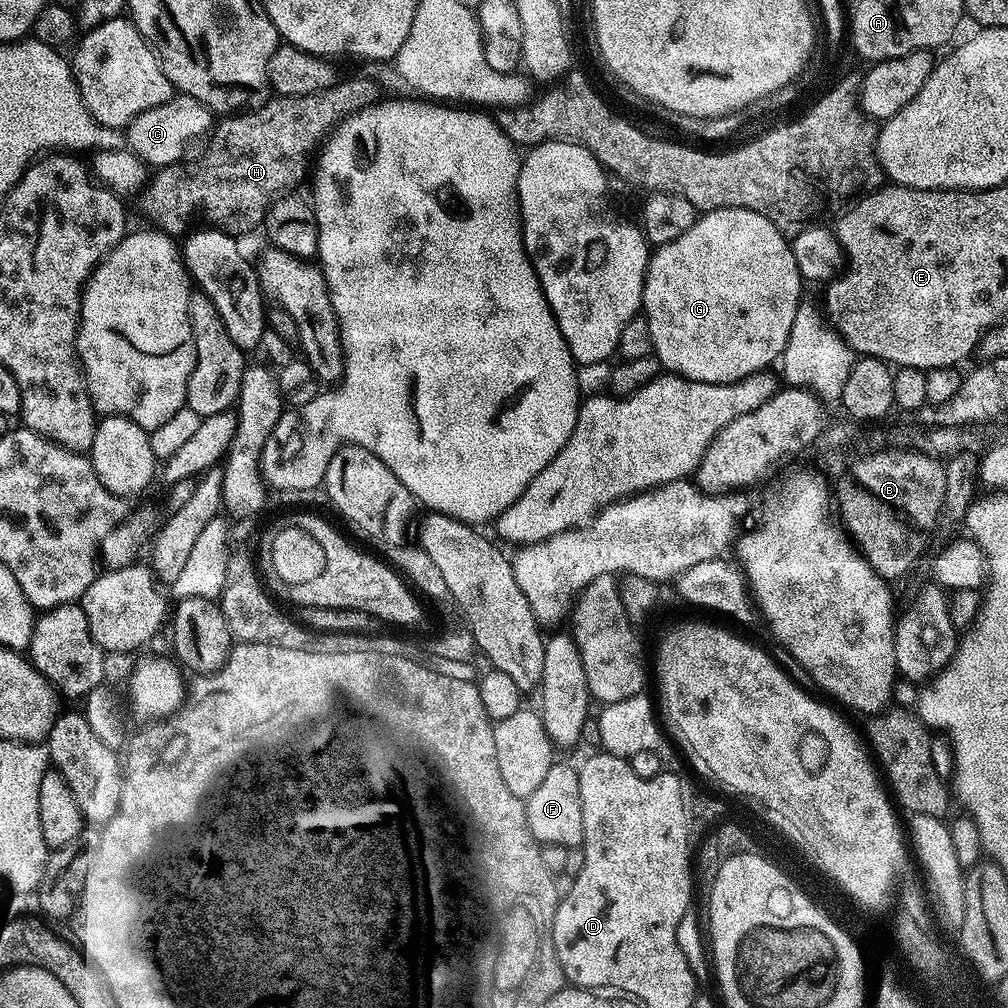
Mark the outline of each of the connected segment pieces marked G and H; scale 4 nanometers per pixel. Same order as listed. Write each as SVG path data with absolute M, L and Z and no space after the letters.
M719 208L713 212L697 215L694 226L690 226L686 234L678 234L674 242L659 245L648 257L648 269L644 275L642 290L642 315L646 326L650 326L652 352L660 359L661 369L684 376L687 380L697 380L707 384L733 384L754 372L775 365L784 355L784 347L790 338L790 326L794 326L794 314L802 303L800 284L802 285L802 277L798 270L798 262L794 262L789 237L780 232L778 226L770 222L770 218L749 208Z
M344 78L329 89L301 96L276 94L263 101L255 110L229 115L221 119L224 120L221 124L219 121L218 127L207 141L208 149L189 168L184 162L168 164L145 183L139 197L140 208L156 223L153 225L159 231L166 232L173 238L183 237L193 227L192 220L201 220L201 225L211 226L218 232L228 233L229 236L246 234L247 231L263 225L264 215L268 213L269 206L277 196L291 193L295 189L292 187L303 180L305 183L306 173L310 168L308 154L317 149L318 143L331 133L345 116L352 115L360 108L367 108L369 104L377 103L377 100L374 81Z

